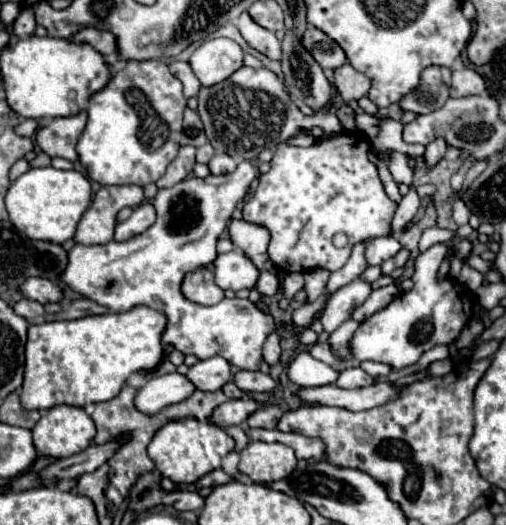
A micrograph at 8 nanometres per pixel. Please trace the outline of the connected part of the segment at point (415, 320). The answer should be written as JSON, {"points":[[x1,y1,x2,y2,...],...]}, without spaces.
{"points":[[441,244,431,246,429,250,421,252,415,258,415,272,411,276,411,280,415,284,413,290,395,296,389,306,385,306,383,310,375,312,365,322,361,322,359,330,355,332,355,336,351,340,353,360,349,360,349,362,337,360,329,352,327,342,317,342,311,348,311,356,325,362,325,364,329,364,337,372,341,372,345,368,355,368,365,360,385,362,393,368,405,368,405,366,415,364,421,358,423,352,439,346,439,344,453,342,459,336,461,328,469,322,469,318,473,314,471,312,473,296,471,296,471,292,463,290,459,286,459,282,455,282,451,278,445,278,443,282,435,280,437,268,441,266,443,258,445,258,445,252,443,252]]}

